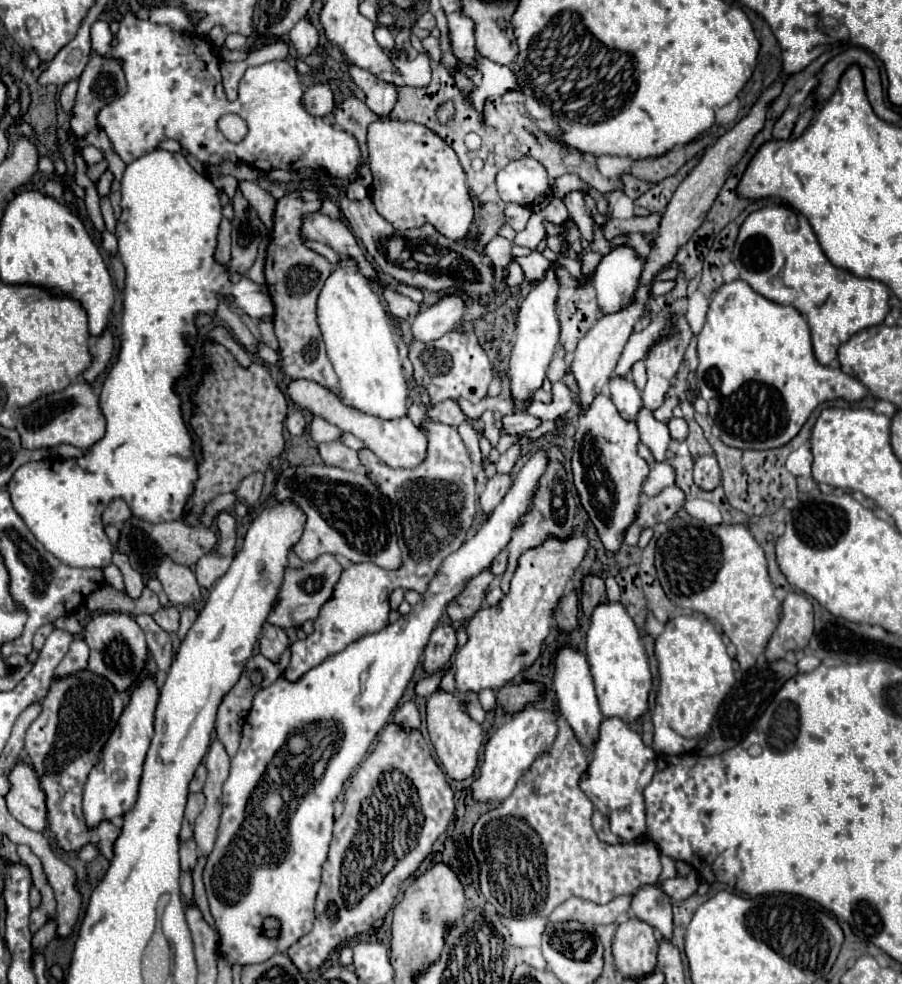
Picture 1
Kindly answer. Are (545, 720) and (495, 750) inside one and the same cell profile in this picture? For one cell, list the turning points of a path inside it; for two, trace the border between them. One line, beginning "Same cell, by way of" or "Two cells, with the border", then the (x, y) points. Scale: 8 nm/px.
Same cell, by way of (537, 720), (523, 735), (505, 739)

